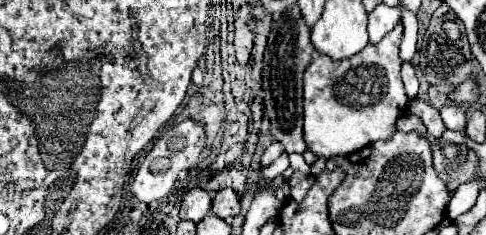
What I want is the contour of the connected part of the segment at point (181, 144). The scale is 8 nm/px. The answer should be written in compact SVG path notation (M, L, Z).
M182 120L180 124L172 126L160 138L156 138L152 148L144 154L142 164L136 172L134 182L132 182L132 194L140 202L154 202L154 200L164 198L172 190L178 174L184 170L190 170L192 166L198 164L204 148L206 148L206 136L204 136L204 126L200 122Z

